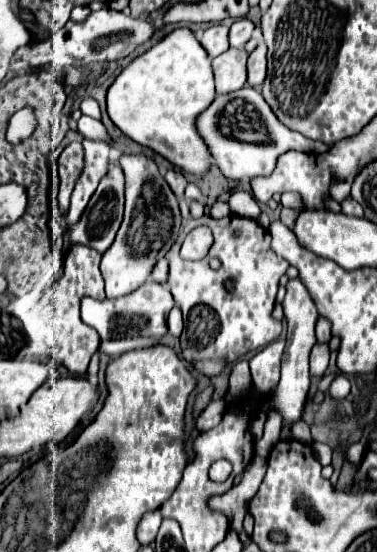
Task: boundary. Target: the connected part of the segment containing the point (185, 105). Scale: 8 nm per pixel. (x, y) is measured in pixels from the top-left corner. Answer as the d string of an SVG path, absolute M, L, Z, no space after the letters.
M183 27L163 37L119 73L107 91L107 111L113 123L133 141L151 147L187 173L205 175L211 171L213 157L201 135L197 135L197 115L201 115L213 99L211 59L193 31Z

